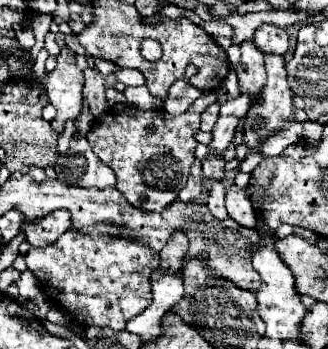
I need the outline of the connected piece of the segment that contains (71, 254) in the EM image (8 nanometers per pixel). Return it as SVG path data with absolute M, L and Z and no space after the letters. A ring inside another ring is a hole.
M103 225L89 227L85 231L67 231L55 243L35 249L25 255L27 269L39 279L43 293L59 307L67 311L67 317L81 327L111 327L117 333L125 329L125 323L139 315L151 303L151 273L159 267L159 259L151 257L151 251L125 235L113 235Z

